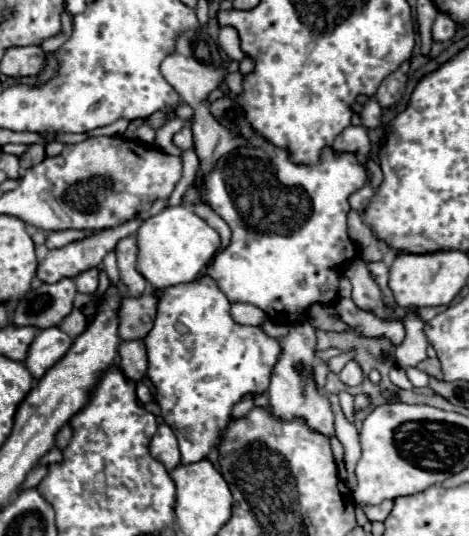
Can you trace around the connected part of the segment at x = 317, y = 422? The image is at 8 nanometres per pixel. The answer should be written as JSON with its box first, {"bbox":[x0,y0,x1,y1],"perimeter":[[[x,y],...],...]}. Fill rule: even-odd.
{"bbox":[269,320,335,438],"perimeter":[[[303,320],[299,324],[293,324],[287,338],[279,340],[283,346],[281,352],[281,360],[277,362],[277,366],[273,368],[273,376],[271,376],[271,398],[269,398],[269,406],[275,418],[289,422],[295,418],[305,420],[307,428],[313,432],[319,432],[327,438],[335,436],[335,426],[333,426],[333,412],[331,412],[331,404],[327,400],[327,396],[317,388],[315,378],[313,378],[313,368],[317,362],[315,350],[317,350],[317,336],[315,336],[315,328],[309,324],[309,320]]]}

